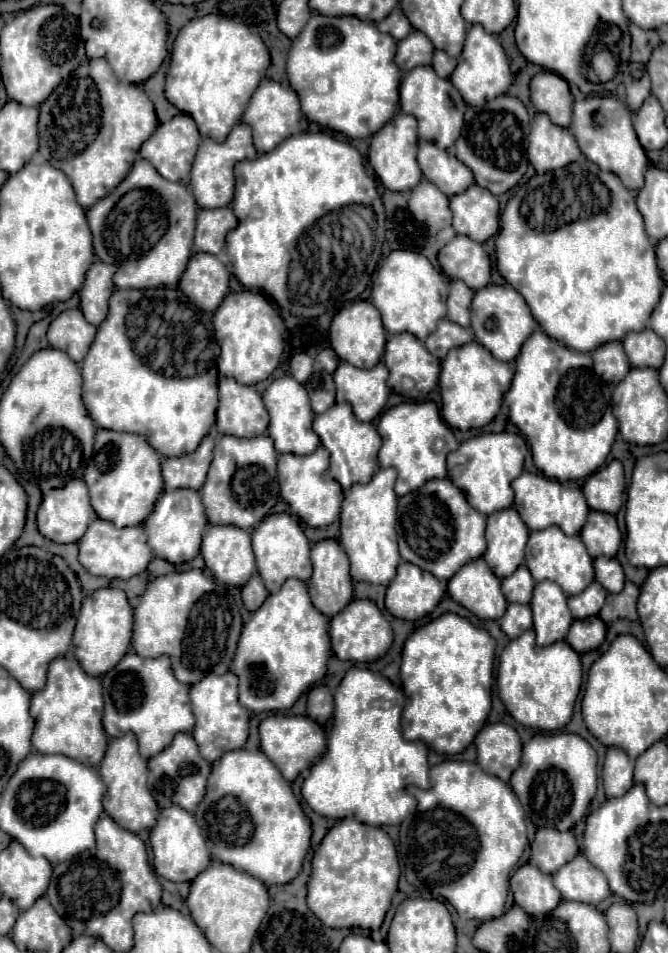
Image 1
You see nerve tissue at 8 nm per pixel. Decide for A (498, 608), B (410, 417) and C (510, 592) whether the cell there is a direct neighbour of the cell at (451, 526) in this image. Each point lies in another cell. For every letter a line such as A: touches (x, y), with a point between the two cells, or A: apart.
A: touches (462, 565)
B: touches (422, 485)
C: apart

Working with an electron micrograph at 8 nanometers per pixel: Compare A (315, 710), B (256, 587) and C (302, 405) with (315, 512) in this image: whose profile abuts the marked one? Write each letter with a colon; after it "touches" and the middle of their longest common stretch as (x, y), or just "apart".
A: apart
B: apart
C: touches (301, 455)

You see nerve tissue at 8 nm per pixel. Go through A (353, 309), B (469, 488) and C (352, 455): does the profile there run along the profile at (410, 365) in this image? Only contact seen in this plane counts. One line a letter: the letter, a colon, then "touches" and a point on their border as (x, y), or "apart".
A: touches (384, 348)
B: apart
C: apart

